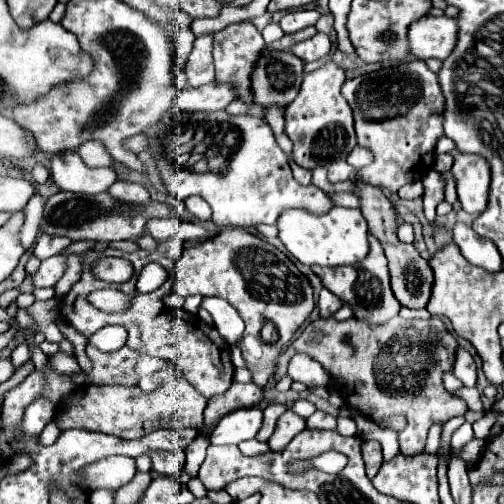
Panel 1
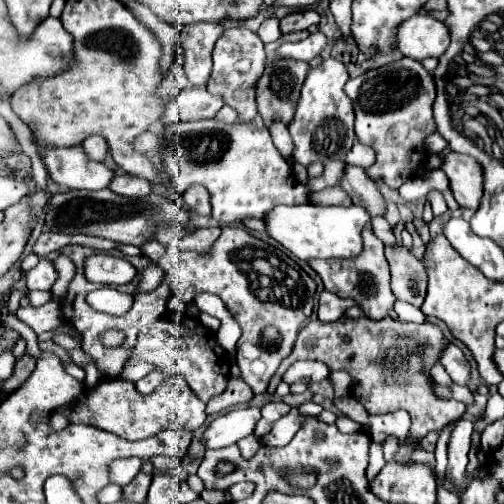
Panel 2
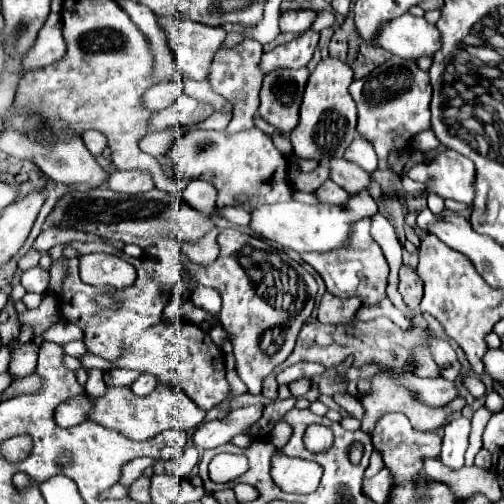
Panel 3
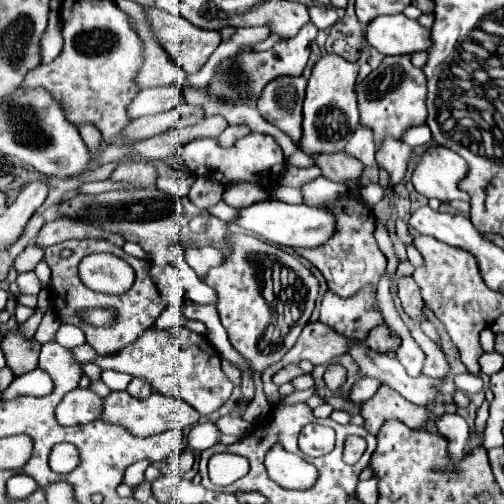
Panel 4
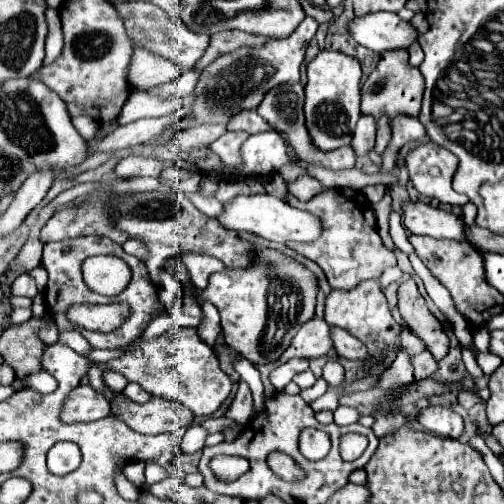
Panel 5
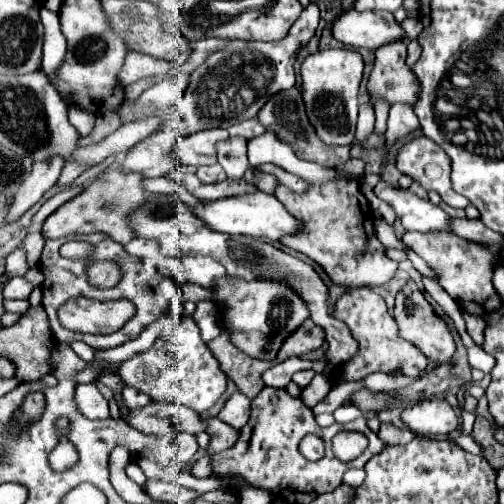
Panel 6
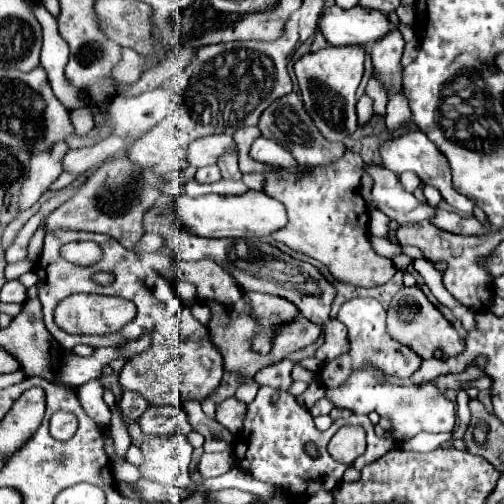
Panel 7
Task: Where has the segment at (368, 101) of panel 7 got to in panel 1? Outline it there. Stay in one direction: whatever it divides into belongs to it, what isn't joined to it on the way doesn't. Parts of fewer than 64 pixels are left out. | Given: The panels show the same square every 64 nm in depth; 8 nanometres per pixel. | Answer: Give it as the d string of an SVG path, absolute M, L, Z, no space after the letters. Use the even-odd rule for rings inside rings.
M356 146L356 148L348 154L348 164L352 164L354 168L364 168L364 166L368 166L372 160L374 160L374 156L372 156L372 152L370 152L368 148Z

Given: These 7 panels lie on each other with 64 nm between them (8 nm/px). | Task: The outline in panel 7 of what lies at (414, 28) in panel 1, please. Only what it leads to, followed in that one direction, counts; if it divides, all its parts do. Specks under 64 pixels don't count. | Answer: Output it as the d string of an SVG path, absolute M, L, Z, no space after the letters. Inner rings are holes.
M336 4L328 8L316 24L316 32L322 34L330 46L372 44L380 40L388 28L394 28L394 24L374 8L354 6L344 10Z

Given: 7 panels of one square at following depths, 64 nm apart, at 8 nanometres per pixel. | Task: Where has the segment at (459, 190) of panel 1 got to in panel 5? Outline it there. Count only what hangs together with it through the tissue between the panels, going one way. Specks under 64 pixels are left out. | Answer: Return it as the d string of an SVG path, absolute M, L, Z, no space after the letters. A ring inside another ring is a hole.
M426 142L410 150L404 158L414 188L430 198L438 198L442 204L464 206L468 196L454 192L452 176L456 170L456 156L440 148L436 142Z

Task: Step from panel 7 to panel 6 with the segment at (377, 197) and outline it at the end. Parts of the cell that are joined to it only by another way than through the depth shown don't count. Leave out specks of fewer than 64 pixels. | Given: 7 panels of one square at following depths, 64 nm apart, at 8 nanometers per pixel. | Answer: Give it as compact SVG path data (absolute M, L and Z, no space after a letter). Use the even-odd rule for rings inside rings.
M384 180L376 184L374 192L380 200L388 202L394 208L396 216L400 218L406 230L420 230L420 232L450 230L448 228L450 216L440 206L434 206L430 200L424 200L412 194L410 190L404 190L398 184Z

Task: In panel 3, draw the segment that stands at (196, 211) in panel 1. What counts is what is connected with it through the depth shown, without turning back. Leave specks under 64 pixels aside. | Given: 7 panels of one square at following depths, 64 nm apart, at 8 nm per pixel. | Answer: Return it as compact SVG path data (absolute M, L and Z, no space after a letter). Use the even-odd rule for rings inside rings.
M192 180L184 190L184 200L192 204L198 212L212 214L216 206L216 188L212 182L206 180Z

